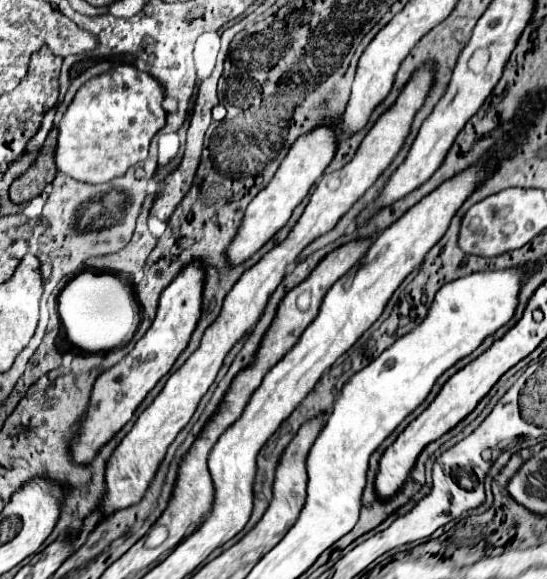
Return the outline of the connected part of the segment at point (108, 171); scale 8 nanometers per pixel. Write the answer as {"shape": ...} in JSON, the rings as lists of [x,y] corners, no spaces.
{"shape":[[[119,65],[89,79],[77,91],[59,123],[57,169],[85,183],[107,183],[125,175],[131,165],[147,159],[153,135],[165,127],[161,103],[161,83],[133,65]]]}

